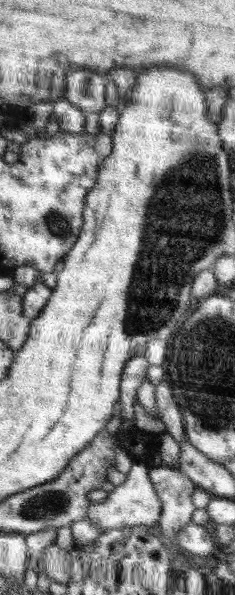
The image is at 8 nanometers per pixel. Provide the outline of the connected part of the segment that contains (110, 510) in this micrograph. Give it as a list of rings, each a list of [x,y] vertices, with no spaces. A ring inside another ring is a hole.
[[[135,461],[127,473],[127,479],[109,493],[103,503],[90,503],[86,518],[93,521],[101,532],[125,526],[155,526],[162,513],[162,504],[157,491],[153,488],[149,478],[148,463]]]

